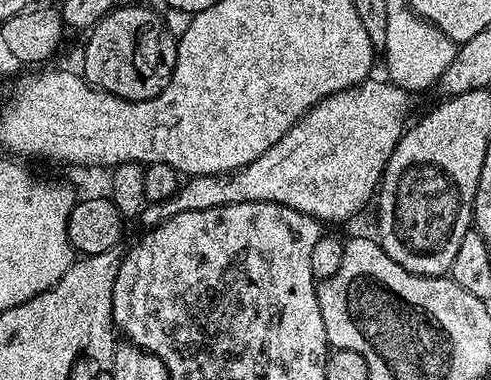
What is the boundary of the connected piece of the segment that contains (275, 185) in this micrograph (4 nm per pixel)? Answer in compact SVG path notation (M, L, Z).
M366 79L313 105L259 159L229 175L189 177L165 201L146 204L140 224L153 230L183 211L270 201L328 223L353 217L374 200L387 163L407 128L410 94L388 79Z

